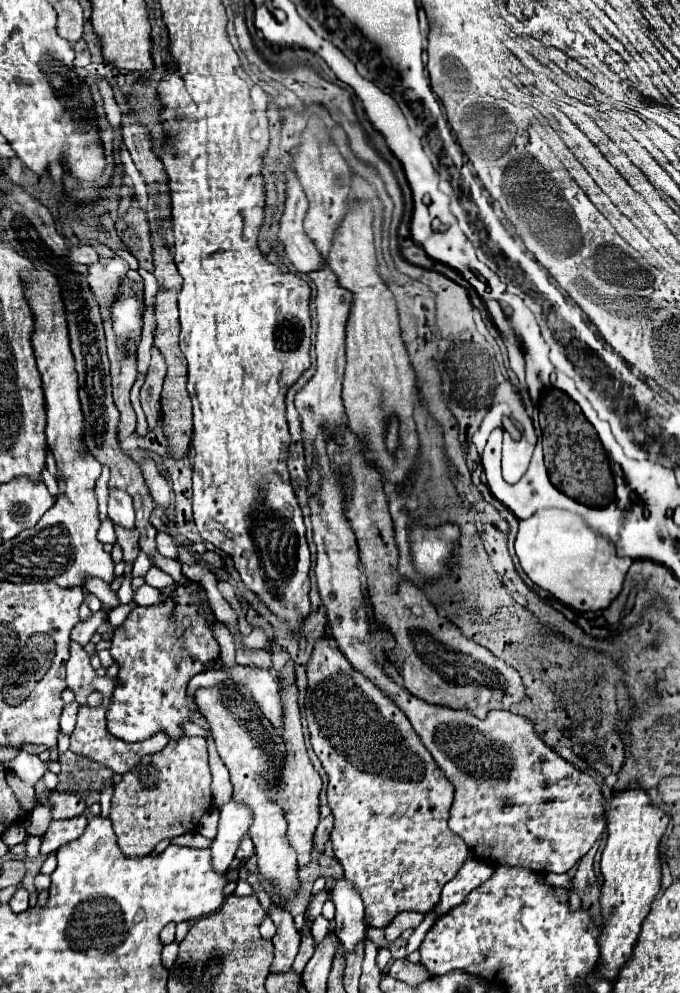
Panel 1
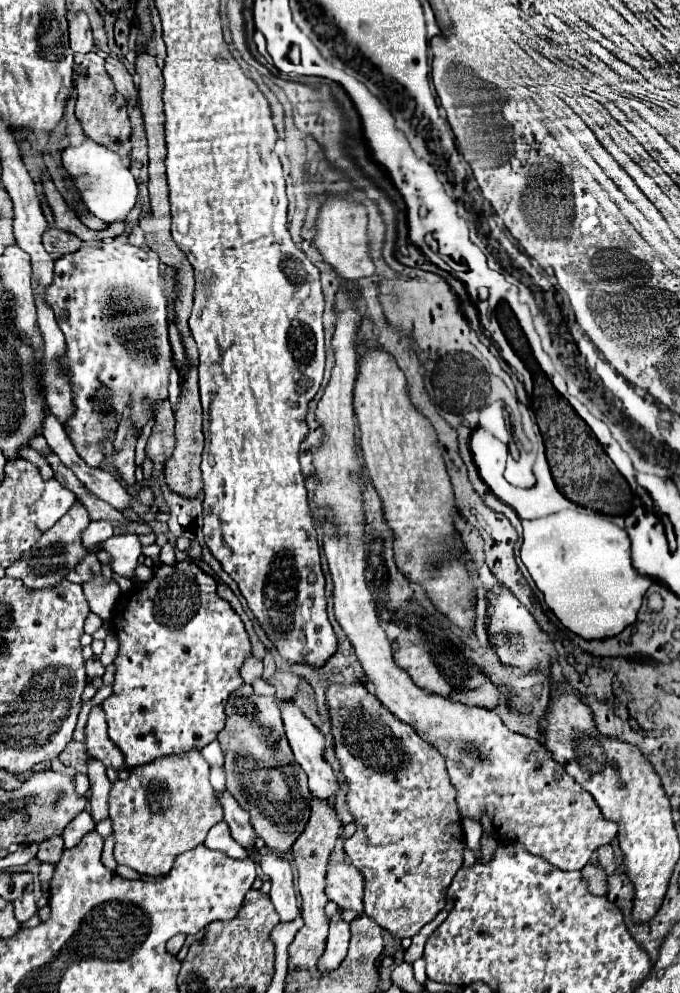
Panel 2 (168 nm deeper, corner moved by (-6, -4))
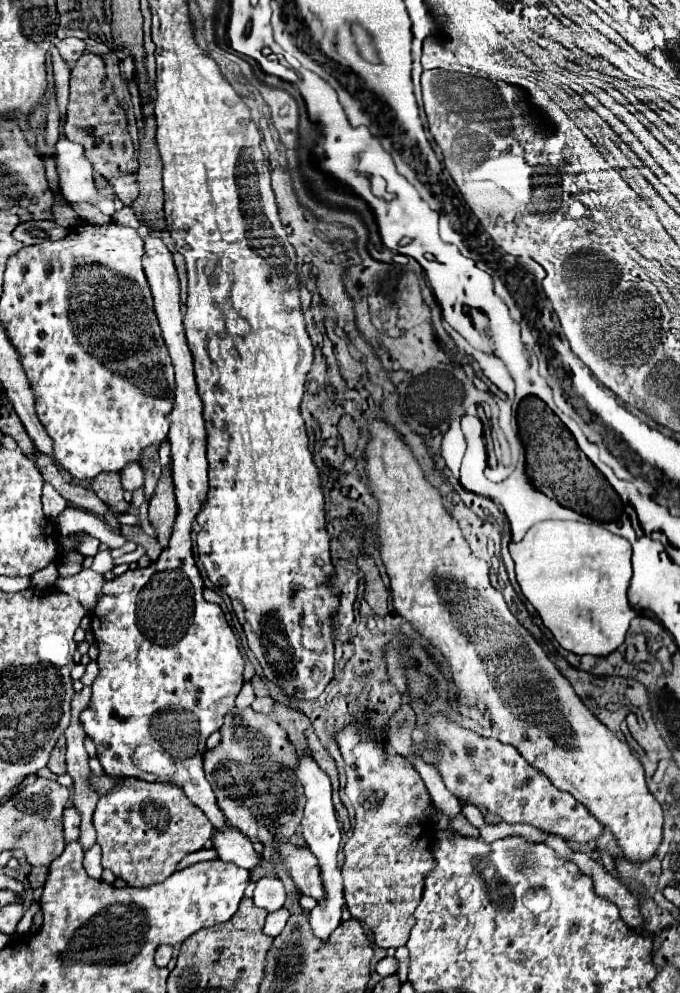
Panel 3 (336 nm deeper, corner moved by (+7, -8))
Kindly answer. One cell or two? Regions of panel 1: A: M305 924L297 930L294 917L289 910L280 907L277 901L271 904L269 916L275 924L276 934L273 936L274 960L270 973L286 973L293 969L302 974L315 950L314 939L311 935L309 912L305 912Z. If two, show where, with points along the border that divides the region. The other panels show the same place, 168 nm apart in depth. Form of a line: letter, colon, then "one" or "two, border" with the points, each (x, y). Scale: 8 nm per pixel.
A: two, border (300, 931), (300, 942), (292, 961), (292, 968)

